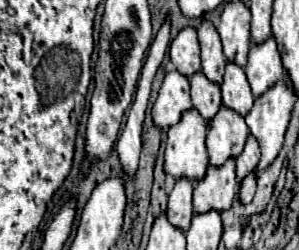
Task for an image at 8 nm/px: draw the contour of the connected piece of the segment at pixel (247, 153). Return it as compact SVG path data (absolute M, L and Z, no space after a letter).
M250 136L244 152L236 158L236 178L238 178L238 182L242 182L248 174L256 172L258 160L260 160L260 148L256 144L256 138Z

